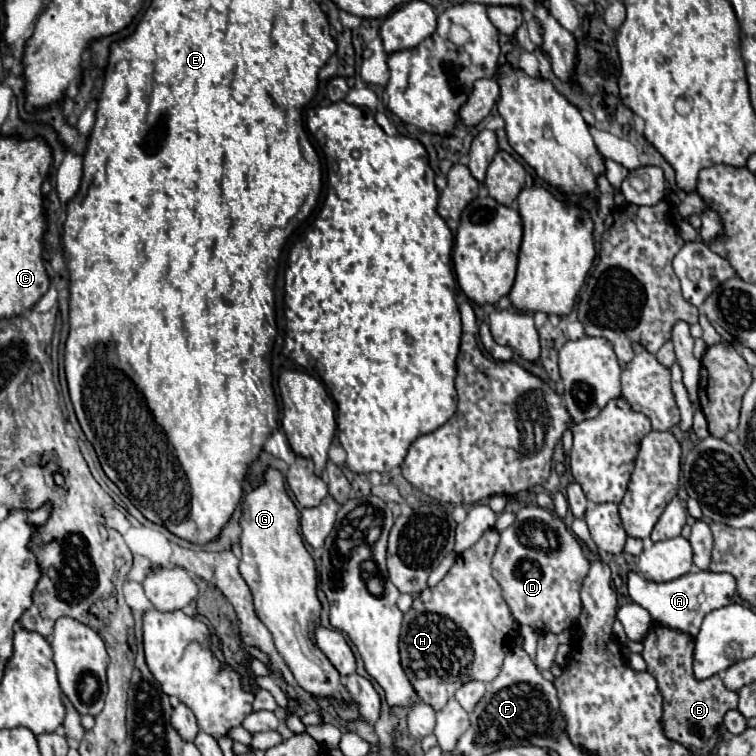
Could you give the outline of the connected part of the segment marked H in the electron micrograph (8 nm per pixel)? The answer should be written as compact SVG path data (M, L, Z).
M488 529L482 539L458 555L456 563L450 567L446 577L436 585L428 587L420 593L420 597L414 601L412 609L404 613L402 621L402 633L400 633L400 657L402 667L416 689L418 697L434 707L434 711L440 711L448 699L454 697L454 691L472 681L484 681L490 683L500 673L504 657L514 647L514 637L518 635L518 625L514 623L510 609L506 601L502 599L502 589L496 583L496 579L490 573L490 561L494 557L494 551L498 547L500 535L496 529Z

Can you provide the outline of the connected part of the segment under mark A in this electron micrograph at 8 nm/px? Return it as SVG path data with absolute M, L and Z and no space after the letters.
M698 571L698 573L686 573L668 583L654 583L654 581L646 581L638 573L630 573L628 593L634 603L642 605L650 613L654 623L666 625L670 629L676 629L676 631L696 637L702 619L710 611L720 609L732 601L732 597L736 593L736 579L730 573Z

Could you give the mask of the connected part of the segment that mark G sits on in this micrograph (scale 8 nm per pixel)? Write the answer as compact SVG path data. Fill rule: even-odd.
M266 469L260 485L244 495L240 517L240 575L252 591L258 619L274 637L278 653L294 673L298 685L314 697L336 697L348 701L348 691L340 685L340 675L316 647L312 631L320 621L320 601L316 597L316 565L298 533L298 509L286 493L284 477L278 469Z

